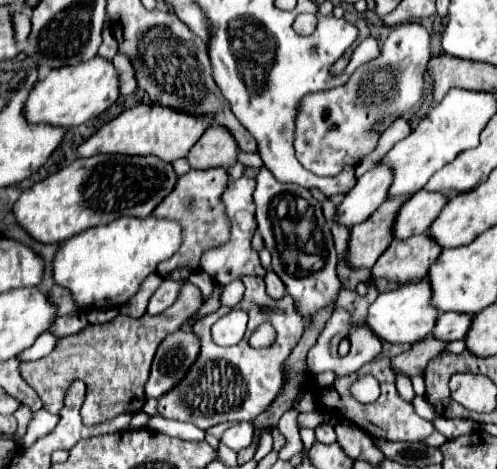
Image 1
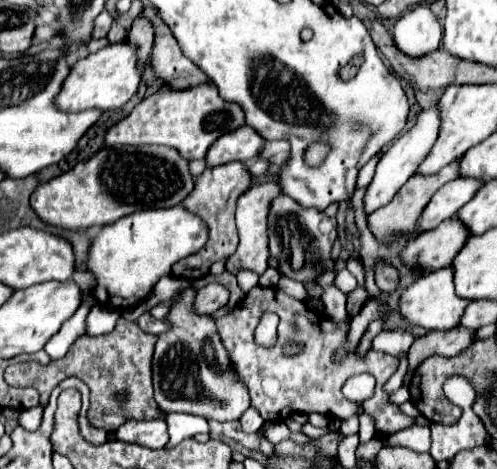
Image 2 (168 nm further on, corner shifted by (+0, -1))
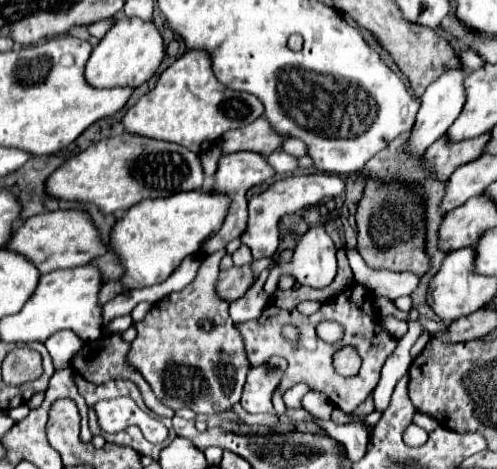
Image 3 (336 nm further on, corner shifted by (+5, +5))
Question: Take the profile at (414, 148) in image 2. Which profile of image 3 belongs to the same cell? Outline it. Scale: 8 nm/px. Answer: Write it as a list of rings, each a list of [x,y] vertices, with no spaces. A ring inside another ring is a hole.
[[[450,68],[436,82],[432,82],[428,86],[428,90],[424,92],[424,96],[420,98],[422,106],[418,110],[416,124],[412,128],[412,138],[406,144],[406,150],[410,154],[422,154],[422,152],[426,152],[428,146],[432,146],[440,136],[446,134],[446,130],[452,126],[454,118],[458,118],[458,114],[462,112],[462,106],[466,104],[466,88],[464,88],[466,74],[468,74],[466,68]]]

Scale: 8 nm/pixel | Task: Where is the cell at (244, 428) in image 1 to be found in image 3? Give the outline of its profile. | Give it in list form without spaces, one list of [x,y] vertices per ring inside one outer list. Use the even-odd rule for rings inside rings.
[[[274,356],[266,366],[254,366],[248,372],[242,400],[240,404],[250,412],[250,414],[276,414],[272,406],[272,392],[276,390],[278,382],[282,380],[282,374],[286,370],[288,362],[286,358]]]

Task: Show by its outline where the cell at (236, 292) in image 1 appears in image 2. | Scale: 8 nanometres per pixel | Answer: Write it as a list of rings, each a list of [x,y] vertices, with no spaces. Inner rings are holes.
[[[243,270],[243,272],[237,274],[237,282],[239,282],[239,288],[243,292],[249,292],[257,284],[257,280],[259,280],[259,276],[253,274],[253,272],[249,272],[249,270]]]

